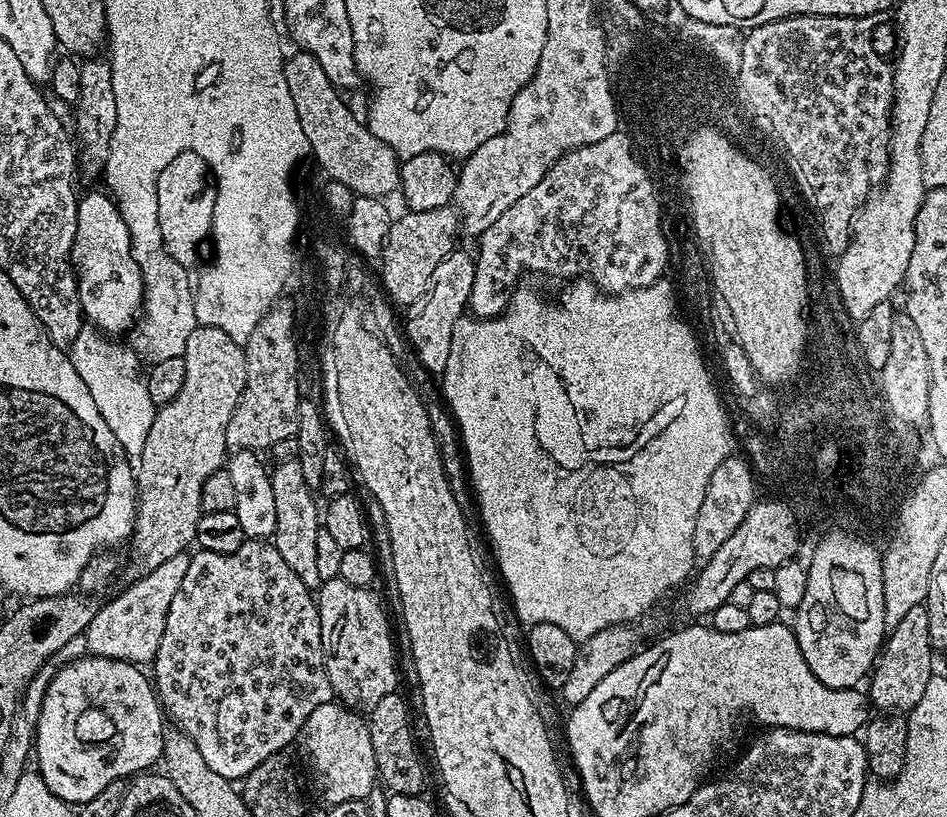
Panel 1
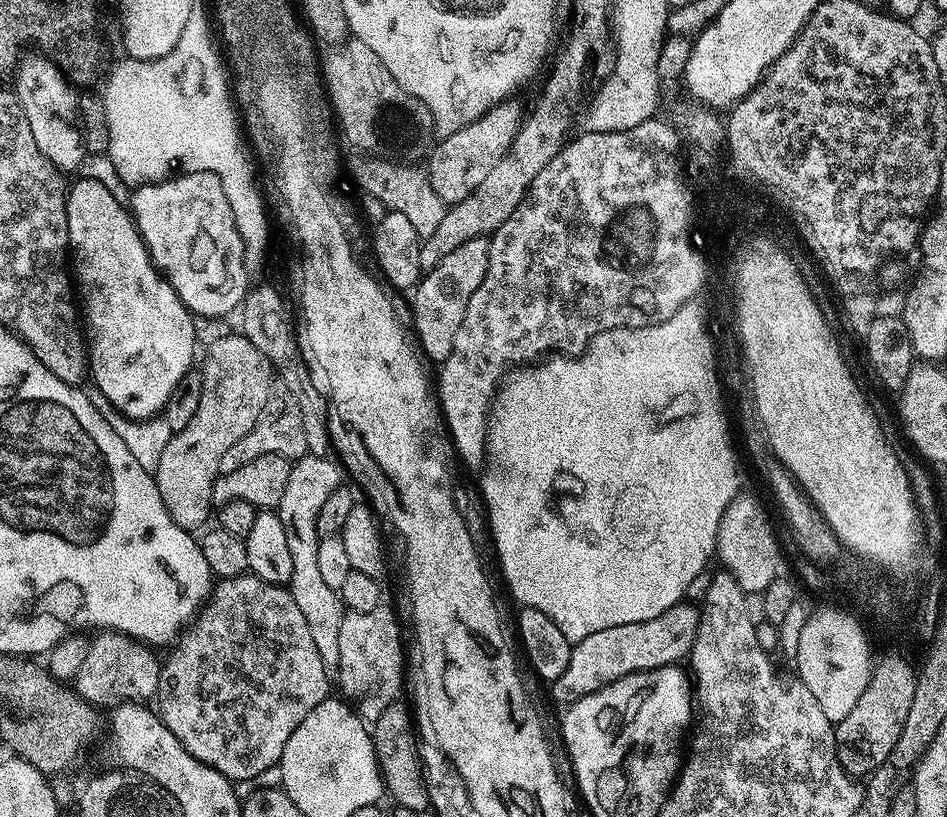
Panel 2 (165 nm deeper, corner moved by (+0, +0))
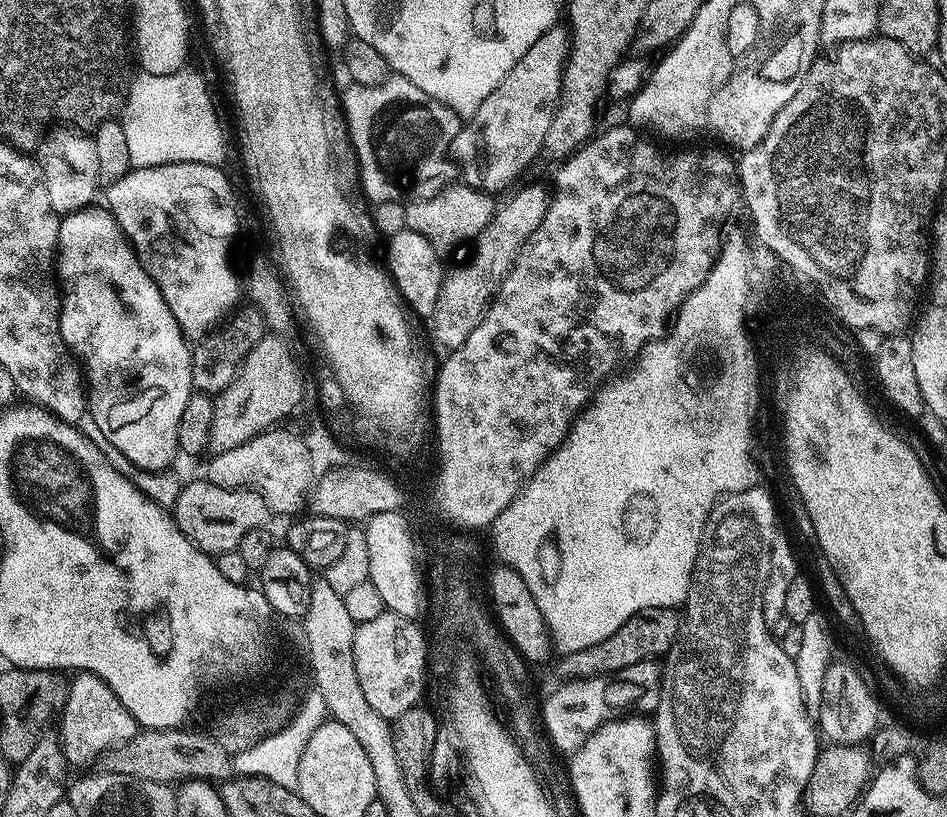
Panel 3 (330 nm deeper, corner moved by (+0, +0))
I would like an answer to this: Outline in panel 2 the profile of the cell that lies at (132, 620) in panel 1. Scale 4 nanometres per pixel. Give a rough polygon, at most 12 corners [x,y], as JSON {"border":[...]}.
{"border":[[121,632],[93,639],[74,690],[93,706],[148,702],[161,661]]}

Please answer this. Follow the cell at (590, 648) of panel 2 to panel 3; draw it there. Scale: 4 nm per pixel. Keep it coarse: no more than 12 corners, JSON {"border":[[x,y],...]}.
{"border":[[662,668],[565,679],[543,697],[553,748],[572,754],[608,720],[655,713]]}

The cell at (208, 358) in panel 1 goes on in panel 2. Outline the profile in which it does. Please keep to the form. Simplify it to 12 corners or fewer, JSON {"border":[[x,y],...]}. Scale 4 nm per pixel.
{"border":[[243,334],[207,352],[202,402],[154,471],[170,518],[203,529],[222,454],[254,430],[271,362]]}

